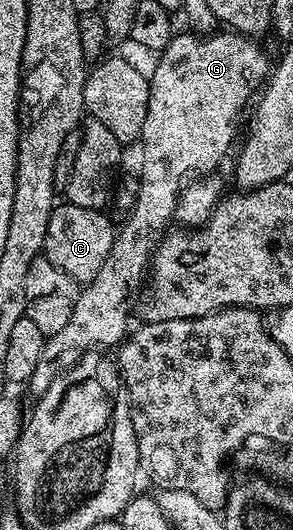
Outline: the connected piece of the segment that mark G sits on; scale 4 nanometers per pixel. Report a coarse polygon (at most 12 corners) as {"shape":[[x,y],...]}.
{"shape":[[176,33],[149,74],[131,219],[32,395],[128,337],[189,176],[220,169],[266,83],[246,34]]}

